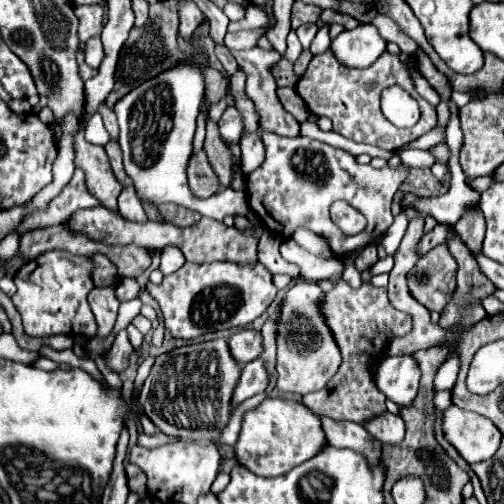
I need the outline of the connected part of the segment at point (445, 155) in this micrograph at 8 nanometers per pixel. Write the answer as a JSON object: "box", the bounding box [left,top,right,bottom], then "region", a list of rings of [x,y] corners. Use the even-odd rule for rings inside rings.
{"box":[429,140,451,168],"region":[[[445,140],[439,142],[439,144],[435,144],[433,148],[429,148],[429,152],[437,158],[437,162],[441,162],[441,164],[445,164],[449,168],[449,156],[451,156],[451,152],[449,152],[449,146],[447,146]]]}

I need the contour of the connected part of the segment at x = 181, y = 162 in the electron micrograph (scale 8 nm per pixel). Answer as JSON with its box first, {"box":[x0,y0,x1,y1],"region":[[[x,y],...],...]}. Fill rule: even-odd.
{"box":[113,52,251,220],"region":[[[193,52],[187,60],[181,60],[177,66],[133,88],[133,92],[113,106],[119,122],[123,166],[133,180],[139,202],[143,204],[161,206],[165,202],[173,202],[215,220],[223,220],[225,216],[249,216],[251,208],[243,190],[221,188],[211,198],[201,200],[195,198],[187,186],[187,162],[193,150],[195,120],[205,96],[203,70],[207,66],[209,58],[205,52]]]}

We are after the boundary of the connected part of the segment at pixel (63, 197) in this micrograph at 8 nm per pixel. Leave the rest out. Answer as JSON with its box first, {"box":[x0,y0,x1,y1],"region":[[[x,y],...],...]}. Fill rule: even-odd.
{"box":[17,170,99,232],"region":[[[75,170],[71,182],[63,188],[63,192],[59,196],[55,196],[49,202],[49,208],[45,212],[33,212],[31,216],[27,216],[27,220],[23,220],[23,224],[17,228],[17,232],[27,232],[37,226],[53,226],[57,222],[67,220],[67,216],[71,216],[75,210],[93,208],[93,206],[99,206],[99,202],[95,196],[91,196],[87,192],[83,172]]]}

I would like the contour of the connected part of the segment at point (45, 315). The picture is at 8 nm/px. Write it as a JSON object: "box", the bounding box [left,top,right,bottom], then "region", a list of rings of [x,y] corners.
{"box":[11,250,97,336],"region":[[[51,250],[21,266],[15,274],[17,292],[11,298],[23,318],[23,328],[29,336],[95,336],[97,322],[89,308],[87,295],[94,288],[91,260],[87,256],[73,256],[69,252]]]}

